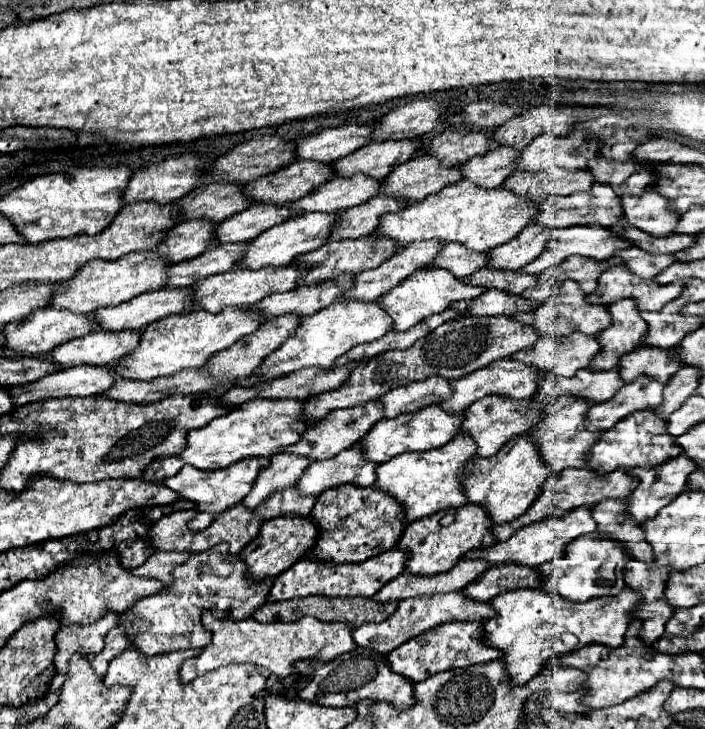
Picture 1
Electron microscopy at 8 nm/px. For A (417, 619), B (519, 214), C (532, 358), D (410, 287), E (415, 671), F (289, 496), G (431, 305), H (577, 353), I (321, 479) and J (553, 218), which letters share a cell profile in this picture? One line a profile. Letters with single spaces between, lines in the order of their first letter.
A
B
C H
D G
E
F
I
J

